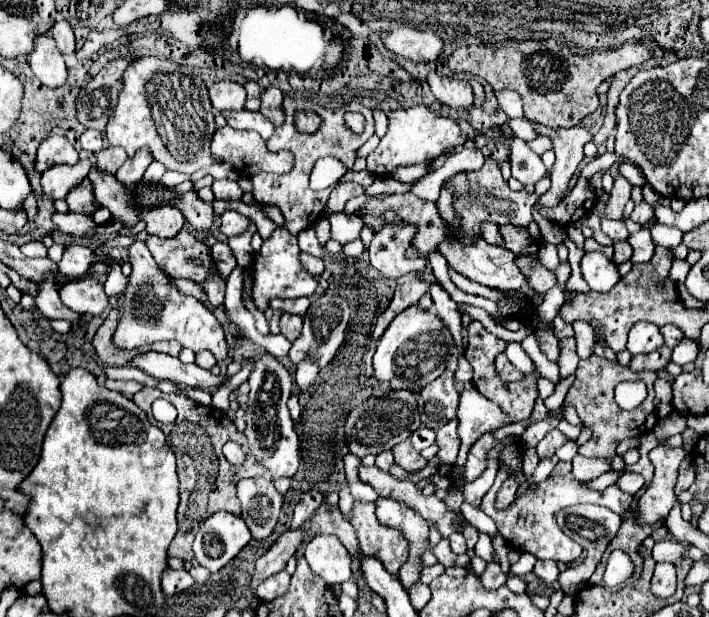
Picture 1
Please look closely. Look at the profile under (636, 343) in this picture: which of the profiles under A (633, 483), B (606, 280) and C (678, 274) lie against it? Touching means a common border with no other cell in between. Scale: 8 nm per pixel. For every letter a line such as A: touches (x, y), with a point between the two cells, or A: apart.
A: apart
B: apart
C: apart

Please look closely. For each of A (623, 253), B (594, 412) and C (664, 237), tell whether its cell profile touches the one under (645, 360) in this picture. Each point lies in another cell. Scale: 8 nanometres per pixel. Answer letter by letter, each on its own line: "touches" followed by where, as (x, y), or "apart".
A: apart
B: touches (642, 370)
C: apart

